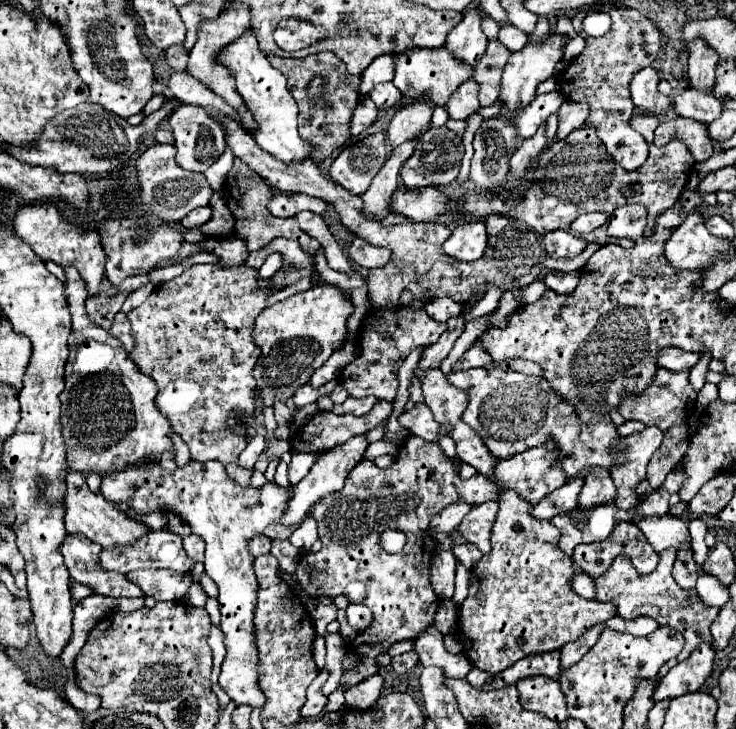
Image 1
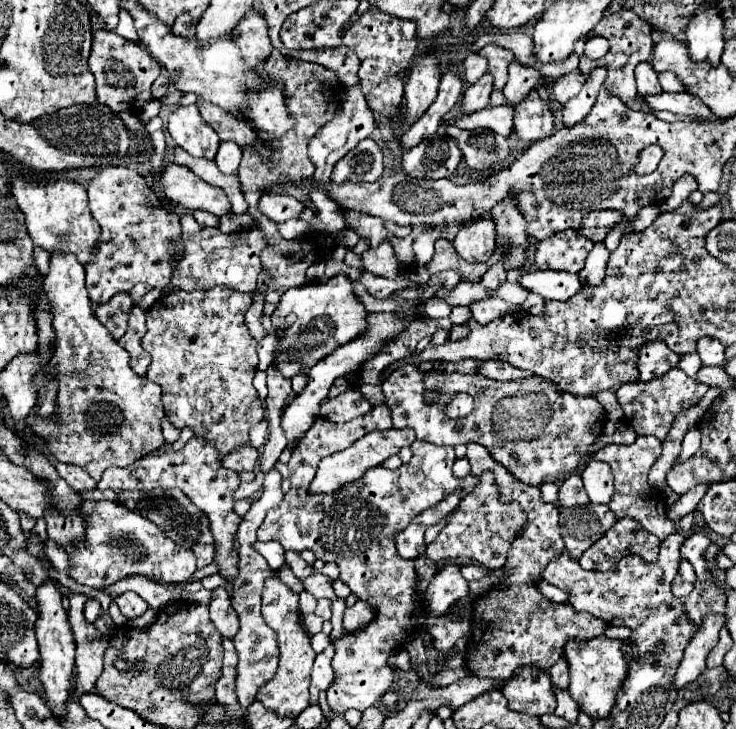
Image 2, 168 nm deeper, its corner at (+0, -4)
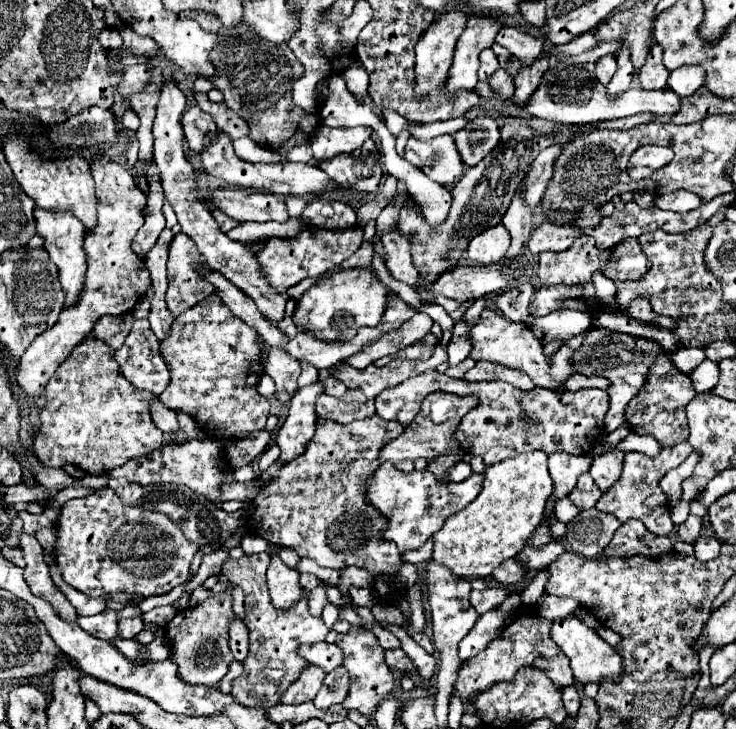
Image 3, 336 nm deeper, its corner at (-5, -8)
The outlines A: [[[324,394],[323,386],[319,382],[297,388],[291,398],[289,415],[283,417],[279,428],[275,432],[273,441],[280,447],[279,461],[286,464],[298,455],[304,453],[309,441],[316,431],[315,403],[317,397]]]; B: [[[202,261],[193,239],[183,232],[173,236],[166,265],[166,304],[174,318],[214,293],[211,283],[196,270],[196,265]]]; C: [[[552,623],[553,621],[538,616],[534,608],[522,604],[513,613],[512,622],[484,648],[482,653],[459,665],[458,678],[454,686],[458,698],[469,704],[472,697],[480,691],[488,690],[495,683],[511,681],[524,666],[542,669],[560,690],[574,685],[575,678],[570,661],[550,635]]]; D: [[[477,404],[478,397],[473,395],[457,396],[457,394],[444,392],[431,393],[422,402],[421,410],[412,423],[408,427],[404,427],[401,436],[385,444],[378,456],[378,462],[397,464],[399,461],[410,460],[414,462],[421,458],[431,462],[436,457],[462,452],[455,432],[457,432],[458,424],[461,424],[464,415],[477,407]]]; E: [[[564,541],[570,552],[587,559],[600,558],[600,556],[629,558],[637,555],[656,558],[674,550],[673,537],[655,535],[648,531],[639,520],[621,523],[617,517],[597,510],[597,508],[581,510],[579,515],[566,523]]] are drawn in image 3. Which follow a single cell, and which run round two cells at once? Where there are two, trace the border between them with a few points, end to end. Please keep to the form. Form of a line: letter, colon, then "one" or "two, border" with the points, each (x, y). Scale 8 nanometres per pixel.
A: one
B: one
C: one
D: one
E: two, border (622, 523), (614, 531), (602, 550), (602, 555)

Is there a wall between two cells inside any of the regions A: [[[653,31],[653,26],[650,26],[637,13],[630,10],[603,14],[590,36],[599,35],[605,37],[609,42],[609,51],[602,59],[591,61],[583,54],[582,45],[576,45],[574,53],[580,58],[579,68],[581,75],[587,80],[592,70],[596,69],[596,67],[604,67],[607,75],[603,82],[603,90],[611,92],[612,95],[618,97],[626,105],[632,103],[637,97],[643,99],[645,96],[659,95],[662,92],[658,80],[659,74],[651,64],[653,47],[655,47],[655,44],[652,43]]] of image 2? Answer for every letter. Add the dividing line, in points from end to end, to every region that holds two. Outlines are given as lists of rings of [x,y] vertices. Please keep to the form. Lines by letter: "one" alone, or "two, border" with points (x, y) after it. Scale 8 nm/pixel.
A: two, border (650, 62), (642, 61), (634, 69), (636, 92), (639, 96)

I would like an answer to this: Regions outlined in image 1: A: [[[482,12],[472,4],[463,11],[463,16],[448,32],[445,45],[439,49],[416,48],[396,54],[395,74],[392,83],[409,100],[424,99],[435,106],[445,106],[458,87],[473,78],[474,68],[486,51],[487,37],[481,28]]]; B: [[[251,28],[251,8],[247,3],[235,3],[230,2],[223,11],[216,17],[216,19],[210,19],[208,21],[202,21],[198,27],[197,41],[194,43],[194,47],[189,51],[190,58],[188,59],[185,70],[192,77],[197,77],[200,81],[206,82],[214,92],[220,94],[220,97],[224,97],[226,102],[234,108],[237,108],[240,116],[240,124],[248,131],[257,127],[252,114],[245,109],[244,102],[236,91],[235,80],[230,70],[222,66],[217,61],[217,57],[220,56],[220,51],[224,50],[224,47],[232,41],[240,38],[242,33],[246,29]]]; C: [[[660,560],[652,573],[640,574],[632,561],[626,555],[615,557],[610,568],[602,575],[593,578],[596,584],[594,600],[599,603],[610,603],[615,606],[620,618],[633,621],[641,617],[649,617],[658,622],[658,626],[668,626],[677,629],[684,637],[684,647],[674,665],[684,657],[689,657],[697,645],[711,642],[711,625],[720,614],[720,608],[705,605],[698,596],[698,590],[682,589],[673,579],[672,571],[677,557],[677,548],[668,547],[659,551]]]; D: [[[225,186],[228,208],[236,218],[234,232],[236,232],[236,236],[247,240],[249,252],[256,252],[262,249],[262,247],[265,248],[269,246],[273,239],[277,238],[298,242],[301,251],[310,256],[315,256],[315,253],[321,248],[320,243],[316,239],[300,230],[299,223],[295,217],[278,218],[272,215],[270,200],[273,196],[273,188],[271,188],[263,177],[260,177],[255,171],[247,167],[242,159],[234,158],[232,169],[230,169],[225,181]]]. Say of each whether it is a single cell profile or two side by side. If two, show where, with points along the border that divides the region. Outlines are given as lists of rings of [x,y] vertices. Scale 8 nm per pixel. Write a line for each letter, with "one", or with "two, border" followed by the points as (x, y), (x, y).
A: two, border (442, 46), (458, 57), (473, 68)
B: one
C: one
D: one

